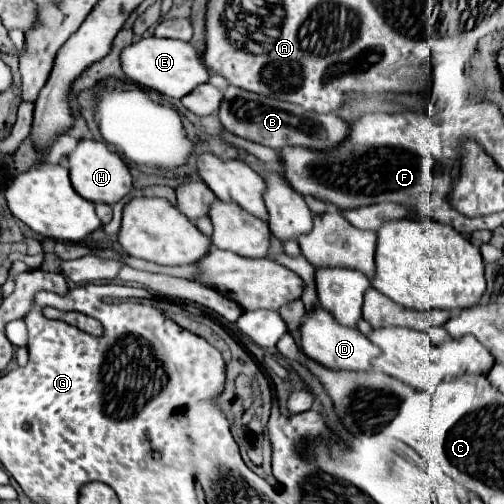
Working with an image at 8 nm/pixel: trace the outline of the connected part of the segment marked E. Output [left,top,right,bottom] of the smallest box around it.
[121,38,209,98]

